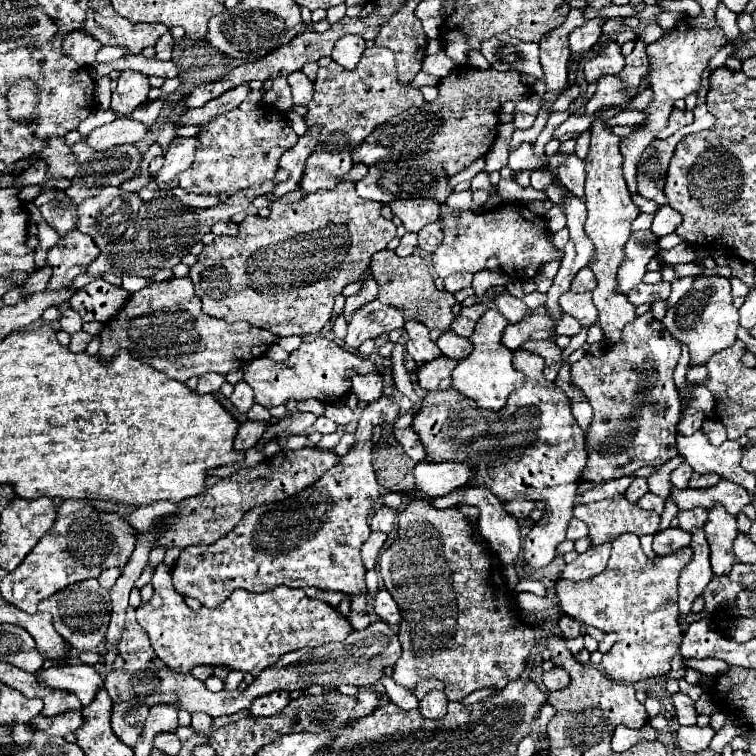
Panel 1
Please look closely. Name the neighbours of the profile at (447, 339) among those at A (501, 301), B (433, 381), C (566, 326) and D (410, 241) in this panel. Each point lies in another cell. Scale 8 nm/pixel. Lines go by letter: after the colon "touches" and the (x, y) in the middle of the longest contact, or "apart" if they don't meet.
A: apart
B: touches (448, 358)
C: apart
D: apart

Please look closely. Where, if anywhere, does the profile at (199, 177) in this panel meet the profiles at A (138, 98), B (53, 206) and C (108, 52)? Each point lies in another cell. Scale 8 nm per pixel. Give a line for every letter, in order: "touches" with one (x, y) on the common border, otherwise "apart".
A: apart
B: apart
C: apart

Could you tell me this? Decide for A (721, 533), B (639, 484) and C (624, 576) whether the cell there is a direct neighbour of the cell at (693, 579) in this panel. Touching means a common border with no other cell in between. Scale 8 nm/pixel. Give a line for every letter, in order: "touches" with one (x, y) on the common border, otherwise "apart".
A: touches (709, 553)
B: apart
C: touches (678, 582)

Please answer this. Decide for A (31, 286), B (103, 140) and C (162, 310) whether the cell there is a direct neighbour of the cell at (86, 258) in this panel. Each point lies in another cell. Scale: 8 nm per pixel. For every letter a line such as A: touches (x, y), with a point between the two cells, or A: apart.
A: touches (51, 275)
B: apart
C: apart

